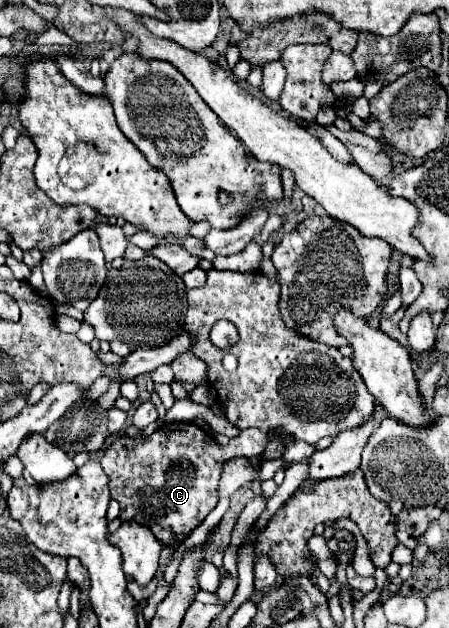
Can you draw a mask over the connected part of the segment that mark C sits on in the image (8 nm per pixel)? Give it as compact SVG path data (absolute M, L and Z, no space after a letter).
M163 423L153 435L147 437L117 437L103 451L101 467L109 477L109 491L121 505L121 519L135 519L139 523L149 523L155 537L169 545L173 539L187 539L189 533L215 509L217 505L217 483L221 477L221 467L233 457L252 458L263 454L269 442L268 435L257 428L242 430L239 436L230 439L227 445L219 446L217 441L205 433L197 423Z

